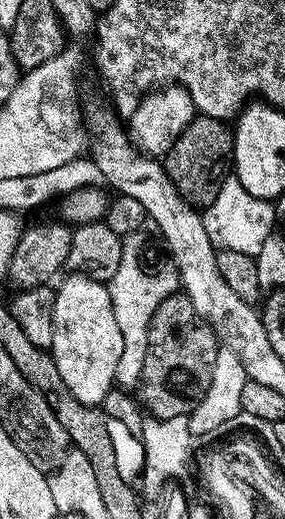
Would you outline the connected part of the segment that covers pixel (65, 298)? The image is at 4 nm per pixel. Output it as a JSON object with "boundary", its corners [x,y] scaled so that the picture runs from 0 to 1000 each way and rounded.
{"boundary":[[[288,526],[239,532],[193,561],[186,665],[172,674],[242,757],[298,780],[347,784],[407,744],[411,696],[428,676],[425,636],[400,611],[379,547]]]}

